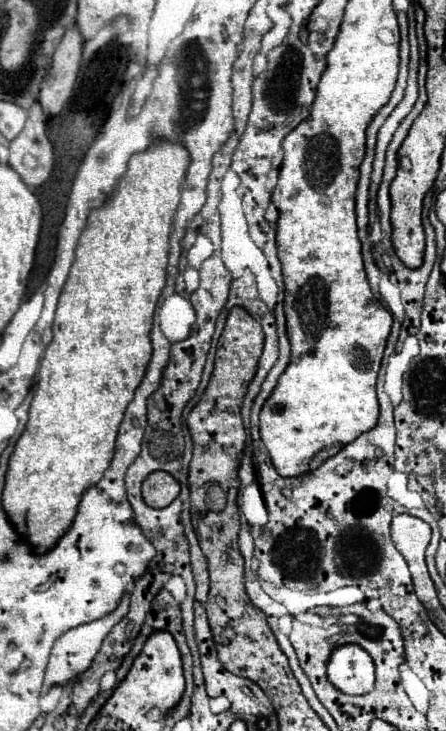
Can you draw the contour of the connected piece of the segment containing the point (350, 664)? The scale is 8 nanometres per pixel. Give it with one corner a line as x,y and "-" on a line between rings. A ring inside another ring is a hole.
342,644
342,646
336,646
336,648
332,650
332,654
330,654
330,660
328,660
328,664
326,664
326,674
328,674
328,680
332,682
332,686
336,686
340,692
344,692
348,695
359,696
354,694
354,690
362,690
361,693
364,693
365,690
368,691
370,688
367,687
366,689
366,680
367,683
371,682
371,685
373,683
374,689
375,666
373,660
368,652
366,652
362,646
358,646
358,644

